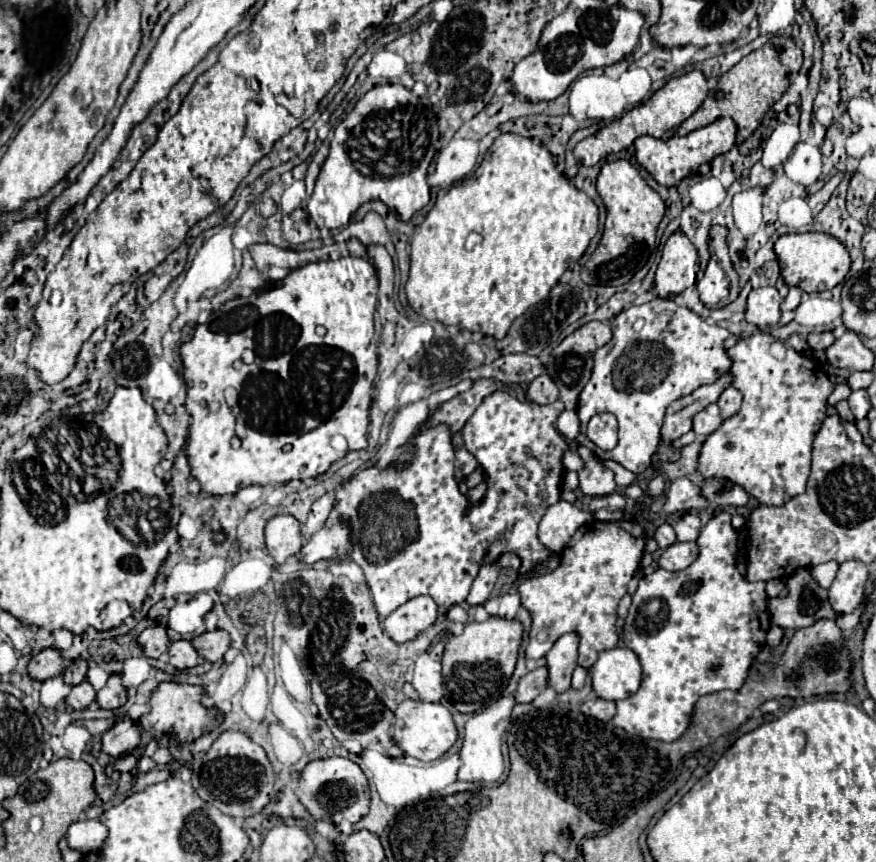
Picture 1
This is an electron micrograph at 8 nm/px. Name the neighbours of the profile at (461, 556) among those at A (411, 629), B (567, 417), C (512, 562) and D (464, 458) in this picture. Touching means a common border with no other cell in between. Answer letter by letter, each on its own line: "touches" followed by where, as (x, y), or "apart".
A: touches (415, 597)
B: touches (556, 422)
C: touches (511, 553)
D: touches (454, 466)

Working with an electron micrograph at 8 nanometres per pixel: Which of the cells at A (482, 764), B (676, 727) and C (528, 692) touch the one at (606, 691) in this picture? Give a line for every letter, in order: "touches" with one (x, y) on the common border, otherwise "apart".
A: apart
B: touches (641, 671)
C: apart

